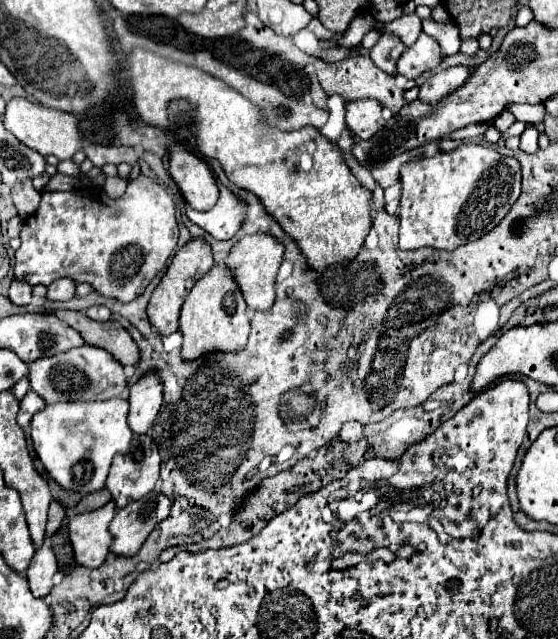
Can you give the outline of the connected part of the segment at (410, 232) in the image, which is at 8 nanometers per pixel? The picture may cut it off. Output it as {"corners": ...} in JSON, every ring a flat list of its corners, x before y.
{"corners":[[463,144,453,152,439,152,431,158,421,158,407,162,401,168,401,206,399,206,399,248,401,250,417,250,423,246,441,248,441,250,455,250,467,242,473,242,487,232,491,232,511,210,515,200,521,194,521,168,515,158,503,156,493,148,477,146,477,144]]}

